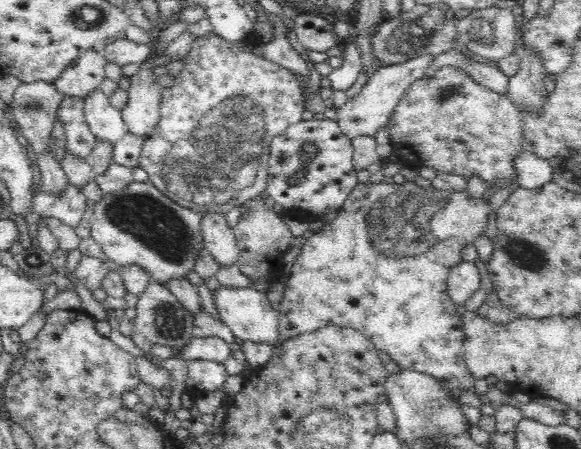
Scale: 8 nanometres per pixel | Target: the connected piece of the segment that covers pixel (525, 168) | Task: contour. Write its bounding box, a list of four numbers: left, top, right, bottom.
[513,150,553,189]

